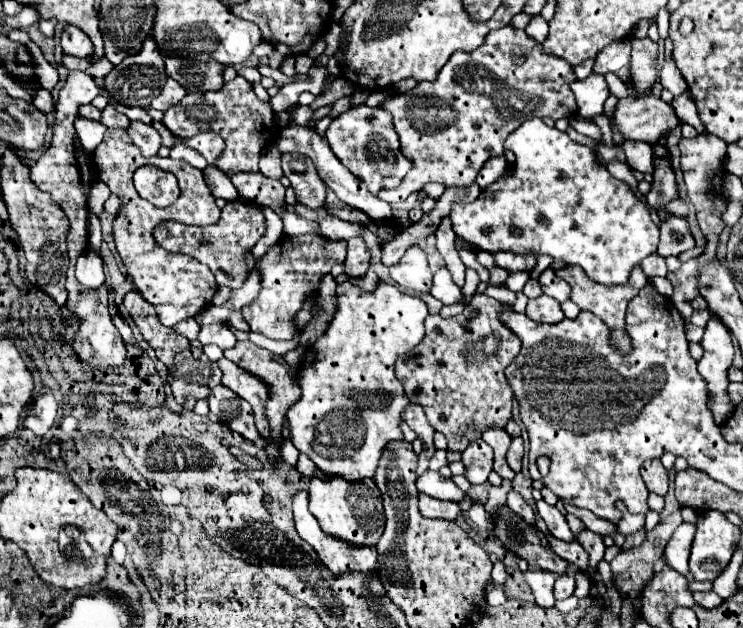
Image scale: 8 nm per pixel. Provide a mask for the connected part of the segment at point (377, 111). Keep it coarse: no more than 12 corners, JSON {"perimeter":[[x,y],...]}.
{"perimeter":[[366,104],[330,122],[326,140],[372,194],[412,162],[390,112]]}

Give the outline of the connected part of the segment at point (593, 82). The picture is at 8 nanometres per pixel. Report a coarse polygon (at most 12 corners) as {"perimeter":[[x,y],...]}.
{"perimeter":[[590,74],[574,80],[578,114],[602,114],[608,98],[604,76]]}

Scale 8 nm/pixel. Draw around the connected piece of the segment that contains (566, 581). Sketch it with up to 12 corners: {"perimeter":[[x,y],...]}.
{"perimeter":[[558,576],[554,584],[556,600],[574,592],[574,576]]}

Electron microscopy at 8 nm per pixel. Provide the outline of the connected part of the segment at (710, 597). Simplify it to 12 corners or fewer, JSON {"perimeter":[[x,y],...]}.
{"perimeter":[[694,592],[702,608],[718,608],[724,602],[716,592]]}

